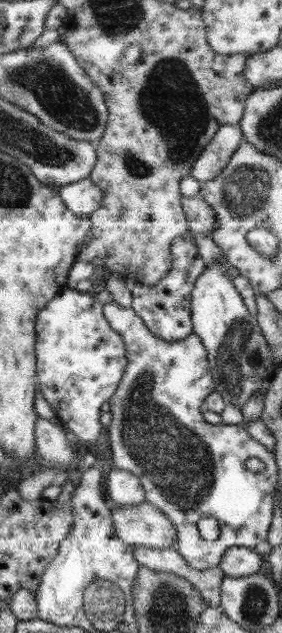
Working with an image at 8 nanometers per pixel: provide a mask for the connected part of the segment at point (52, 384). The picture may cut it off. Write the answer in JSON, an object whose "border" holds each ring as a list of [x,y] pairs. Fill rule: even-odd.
{"border":[[[67,287],[38,311],[35,333],[36,392],[41,392],[45,401],[57,413],[62,427],[73,432],[79,440],[99,442],[104,428],[99,418],[102,414],[101,406],[109,402],[117,391],[127,365],[124,341],[105,319],[104,303],[87,292]]]}

